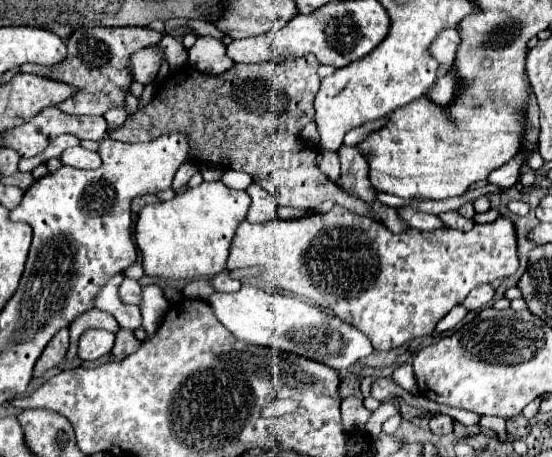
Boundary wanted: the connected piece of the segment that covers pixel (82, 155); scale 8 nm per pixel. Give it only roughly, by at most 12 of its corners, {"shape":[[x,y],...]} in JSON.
{"shape":[[83,147],[67,149],[61,155],[65,165],[97,169],[101,157]]}

